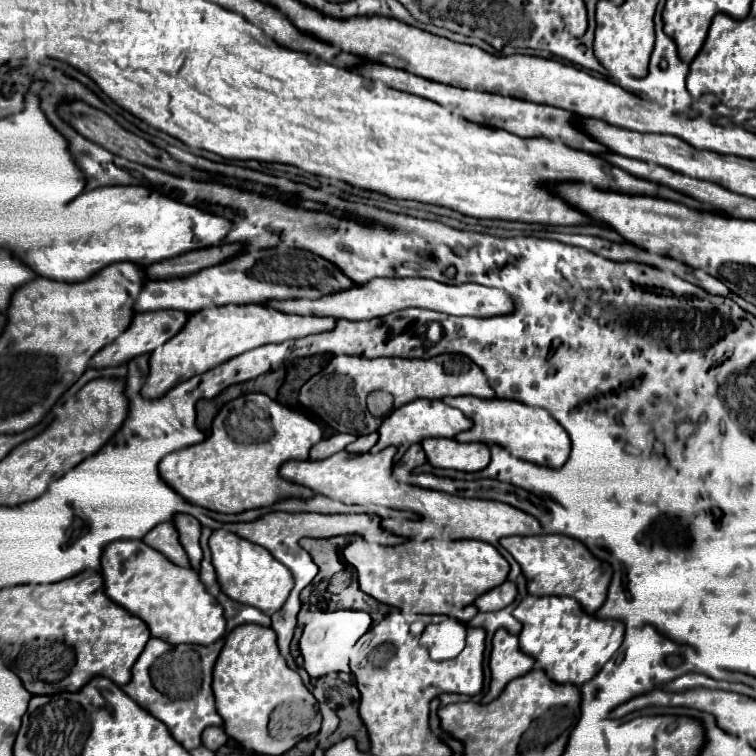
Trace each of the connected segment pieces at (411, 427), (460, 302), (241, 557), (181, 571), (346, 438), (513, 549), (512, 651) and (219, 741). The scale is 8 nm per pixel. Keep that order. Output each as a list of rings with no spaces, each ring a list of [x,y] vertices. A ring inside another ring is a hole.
[[[416,399],[416,401],[410,401],[410,403],[406,403],[406,405],[398,407],[398,409],[394,409],[394,411],[382,421],[382,425],[380,425],[380,429],[378,429],[380,439],[378,439],[378,443],[376,443],[370,451],[378,453],[378,451],[382,451],[384,447],[394,445],[394,447],[398,447],[396,459],[400,459],[410,445],[420,443],[420,441],[424,441],[426,437],[454,437],[456,433],[466,431],[466,429],[470,429],[470,427],[472,427],[472,421],[470,421],[460,409],[448,407],[448,405],[444,405],[442,401],[438,401],[438,399]]]
[[[414,277],[370,279],[368,283],[350,287],[342,293],[328,293],[326,297],[318,297],[318,299],[266,301],[264,305],[282,313],[292,313],[292,315],[316,315],[316,317],[334,317],[334,319],[348,319],[348,321],[386,317],[390,313],[396,313],[408,307],[432,309],[448,315],[472,315],[472,317],[494,317],[494,315],[504,315],[512,311],[512,299],[502,289],[492,289],[478,283],[446,285],[434,279],[414,279]]]
[[[218,529],[210,537],[210,551],[212,551],[212,565],[216,569],[218,583],[230,599],[252,605],[266,615],[276,613],[284,605],[290,589],[294,587],[294,577],[278,559],[272,557],[268,549],[250,543],[230,531]]]
[[[114,541],[102,553],[102,577],[106,595],[146,621],[150,635],[170,645],[212,645],[226,633],[224,611],[206,591],[194,569],[178,567],[144,541]]]
[[[342,433],[334,435],[330,439],[322,439],[320,443],[316,443],[310,449],[310,459],[326,459],[326,457],[330,457],[330,455],[346,449],[346,445],[352,443],[352,441],[356,441],[354,435],[342,435]]]
[[[532,535],[532,537],[504,537],[504,549],[520,563],[528,579],[528,593],[532,595],[568,595],[574,597],[586,613],[596,613],[606,601],[606,591],[612,575],[608,563],[600,563],[580,541],[566,535]]]
[[[498,629],[492,639],[492,655],[490,655],[492,681],[488,693],[482,697],[482,703],[494,701],[512,679],[528,673],[530,669],[534,669],[534,665],[536,661],[520,651],[518,637],[508,633],[506,629]]]
[[[208,727],[202,733],[202,743],[208,749],[214,749],[214,751],[218,751],[226,741],[228,741],[228,735],[226,735],[226,731],[222,727]]]

